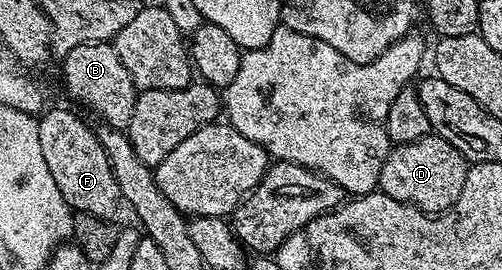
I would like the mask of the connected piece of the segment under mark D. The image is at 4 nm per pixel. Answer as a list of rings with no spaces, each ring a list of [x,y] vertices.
[[[433,133],[426,135],[426,141],[399,143],[400,155],[391,150],[384,161],[384,173],[380,173],[378,182],[380,190],[401,203],[408,203],[419,211],[437,217],[449,212],[457,204],[460,193],[464,189],[464,181],[468,164],[466,158],[448,141],[444,141]]]

